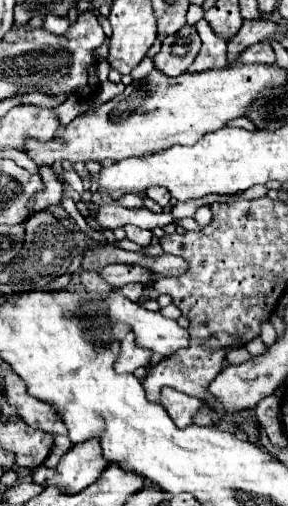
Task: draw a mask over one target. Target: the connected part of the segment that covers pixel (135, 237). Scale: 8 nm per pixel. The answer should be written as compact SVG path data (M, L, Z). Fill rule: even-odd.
M127 225L125 231L127 231L127 239L137 243L137 245L141 245L141 247L149 247L149 243L153 239L153 233L147 231L147 229L137 229L133 225Z

